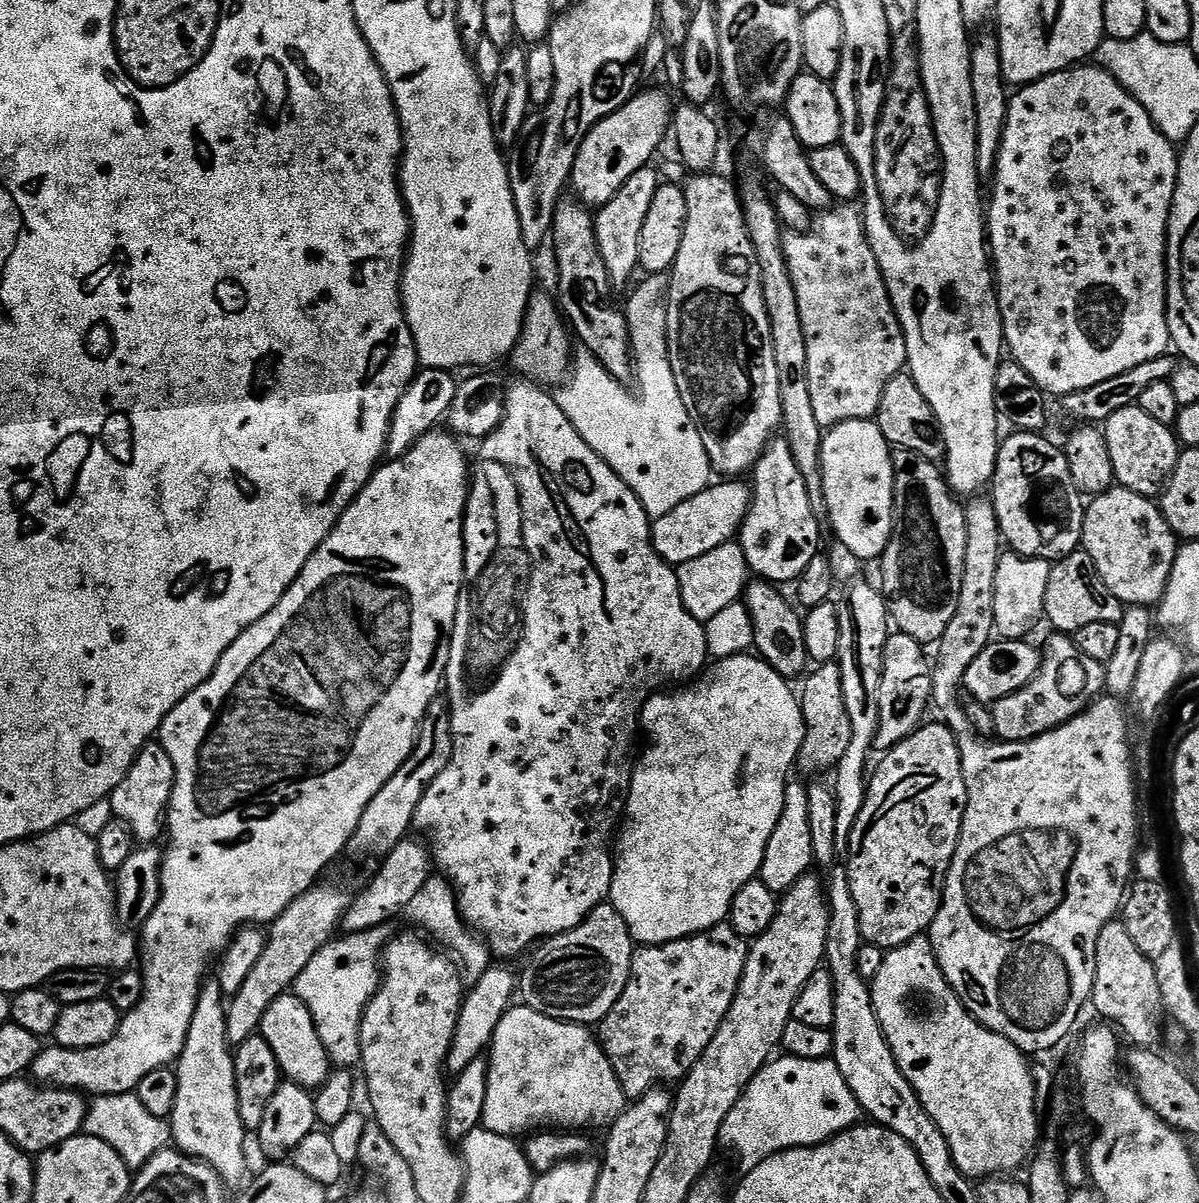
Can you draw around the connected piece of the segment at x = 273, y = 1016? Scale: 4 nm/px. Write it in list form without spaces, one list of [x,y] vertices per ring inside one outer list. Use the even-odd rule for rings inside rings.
[[[294,994],[277,998],[262,1018],[259,1035],[270,1042],[270,1050],[274,1050],[274,1058],[278,1058],[278,1066],[285,1081],[309,1090],[324,1087],[334,1071],[334,1065],[326,1046],[322,1046],[322,1038],[318,1038],[318,1026],[314,1026],[314,1018],[306,1002],[302,1002]]]

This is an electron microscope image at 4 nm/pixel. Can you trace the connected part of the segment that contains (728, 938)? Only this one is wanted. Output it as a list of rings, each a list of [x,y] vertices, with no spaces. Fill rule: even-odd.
[[[727,923],[717,924],[715,928],[708,928],[704,932],[699,932],[696,936],[687,936],[684,940],[675,940],[669,944],[640,946],[635,949],[632,957],[632,973],[628,979],[628,985],[622,990],[618,1002],[614,1002],[610,1014],[606,1014],[606,1018],[601,1020],[598,1025],[600,1047],[604,1049],[606,1058],[610,1062],[625,1097],[629,1101],[637,1100],[639,1096],[645,1096],[651,1088],[660,1085],[668,1086],[671,1080],[673,1082],[683,1080],[688,1075],[688,1071],[694,1066],[694,1062],[698,1062],[698,1058],[702,1058],[702,1050],[706,1050],[706,1046],[710,1046],[710,1038],[714,1038],[714,1034],[718,1034],[718,1026],[722,1026],[722,1022],[734,1002],[746,966],[748,949],[749,945],[746,943],[745,937],[739,936]]]

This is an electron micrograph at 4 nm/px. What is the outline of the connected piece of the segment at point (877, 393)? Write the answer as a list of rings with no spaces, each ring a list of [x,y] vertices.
[[[836,206],[821,211],[808,231],[784,236],[784,257],[788,260],[790,278],[794,282],[794,294],[798,294],[798,314],[802,314],[802,334],[806,334],[810,398],[818,426],[827,430],[842,422],[873,419],[880,410],[886,386],[890,386],[899,372],[905,371],[908,351],[878,258],[874,258],[868,233],[864,230],[861,209]]]

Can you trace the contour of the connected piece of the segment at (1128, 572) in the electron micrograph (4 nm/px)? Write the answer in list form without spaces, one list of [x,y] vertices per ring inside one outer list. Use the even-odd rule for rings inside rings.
[[[1114,486],[1108,492],[1093,496],[1087,501],[1082,526],[1082,551],[1094,558],[1094,566],[1098,566],[1102,582],[1110,586],[1110,594],[1114,594],[1114,598],[1118,598],[1126,606],[1156,606],[1164,596],[1166,586],[1170,582],[1170,574],[1174,570],[1178,538],[1170,530],[1155,499],[1129,488]]]

